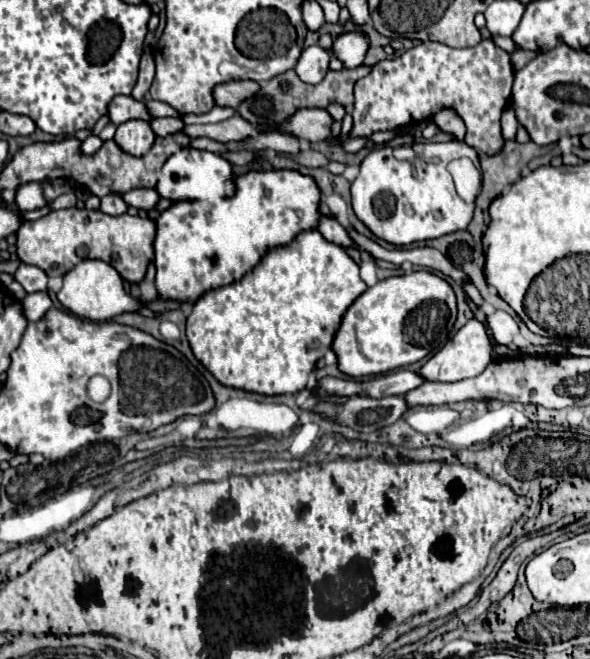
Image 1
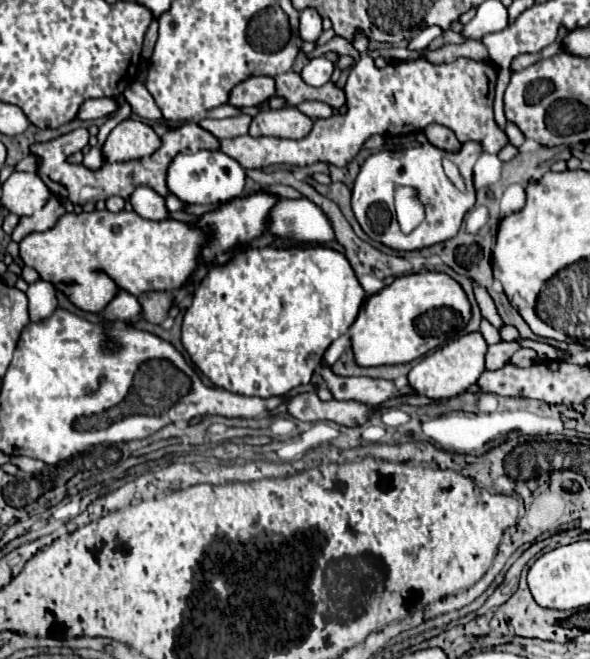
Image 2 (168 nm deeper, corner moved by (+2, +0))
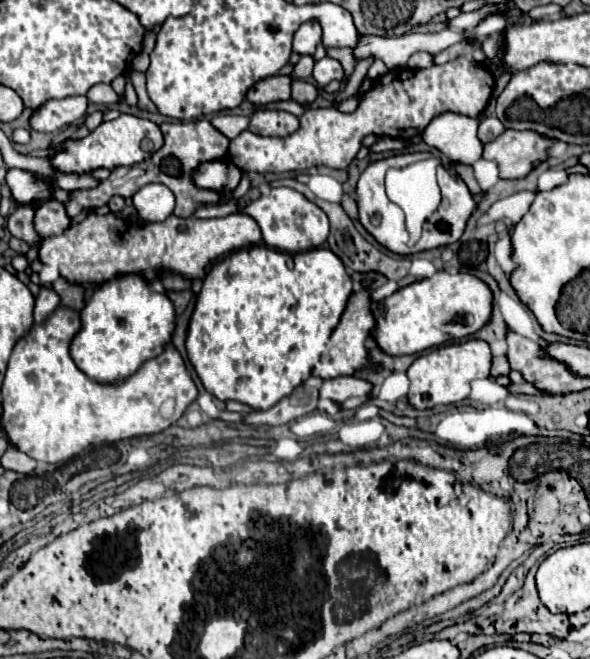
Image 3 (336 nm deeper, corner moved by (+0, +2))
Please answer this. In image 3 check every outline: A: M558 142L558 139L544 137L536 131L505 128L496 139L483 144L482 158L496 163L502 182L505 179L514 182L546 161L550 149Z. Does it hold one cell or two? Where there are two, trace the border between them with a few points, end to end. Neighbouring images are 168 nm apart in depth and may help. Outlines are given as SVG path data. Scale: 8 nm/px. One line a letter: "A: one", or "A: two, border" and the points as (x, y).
A: one

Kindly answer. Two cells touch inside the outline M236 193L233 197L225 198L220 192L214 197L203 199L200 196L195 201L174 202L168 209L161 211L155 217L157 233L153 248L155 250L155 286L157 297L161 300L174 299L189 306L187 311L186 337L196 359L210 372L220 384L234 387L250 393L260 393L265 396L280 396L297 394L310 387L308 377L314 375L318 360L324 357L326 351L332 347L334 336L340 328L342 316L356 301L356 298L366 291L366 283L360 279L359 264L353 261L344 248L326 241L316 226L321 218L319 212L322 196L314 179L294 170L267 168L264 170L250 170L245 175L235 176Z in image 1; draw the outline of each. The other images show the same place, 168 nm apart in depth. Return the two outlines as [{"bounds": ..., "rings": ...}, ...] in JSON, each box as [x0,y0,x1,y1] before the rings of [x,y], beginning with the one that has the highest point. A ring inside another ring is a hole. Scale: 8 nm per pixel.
[{"bounds":[155,168,322,306],"rings":[[[267,168],[250,170],[235,176],[236,193],[225,198],[220,192],[214,197],[195,201],[174,202],[155,217],[157,233],[155,250],[155,286],[161,300],[174,299],[185,306],[194,304],[204,293],[242,279],[252,270],[267,251],[280,245],[288,245],[298,233],[316,228],[321,218],[319,212],[322,196],[314,179],[294,170]]]},{"bounds":[186,229,366,396],"rings":[[[312,229],[298,233],[288,245],[280,245],[276,248],[267,251],[264,257],[259,259],[258,264],[242,279],[218,287],[218,289],[212,289],[207,293],[204,293],[202,297],[198,298],[194,304],[189,305],[187,311],[187,324],[186,324],[186,337],[188,337],[189,345],[192,348],[192,352],[196,359],[210,372],[220,384],[227,387],[234,387],[234,389],[240,389],[242,391],[248,391],[250,393],[260,393],[265,396],[280,396],[285,394],[297,394],[299,391],[310,387],[311,381],[308,383],[308,377],[311,375],[311,379],[314,375],[318,360],[324,357],[326,351],[332,347],[334,336],[340,328],[340,322],[342,316],[346,314],[346,310],[350,308],[350,305],[356,301],[356,298],[364,291],[366,291],[366,283],[360,279],[359,264],[353,261],[353,257],[350,257],[344,248],[326,241],[320,231]]]}]

